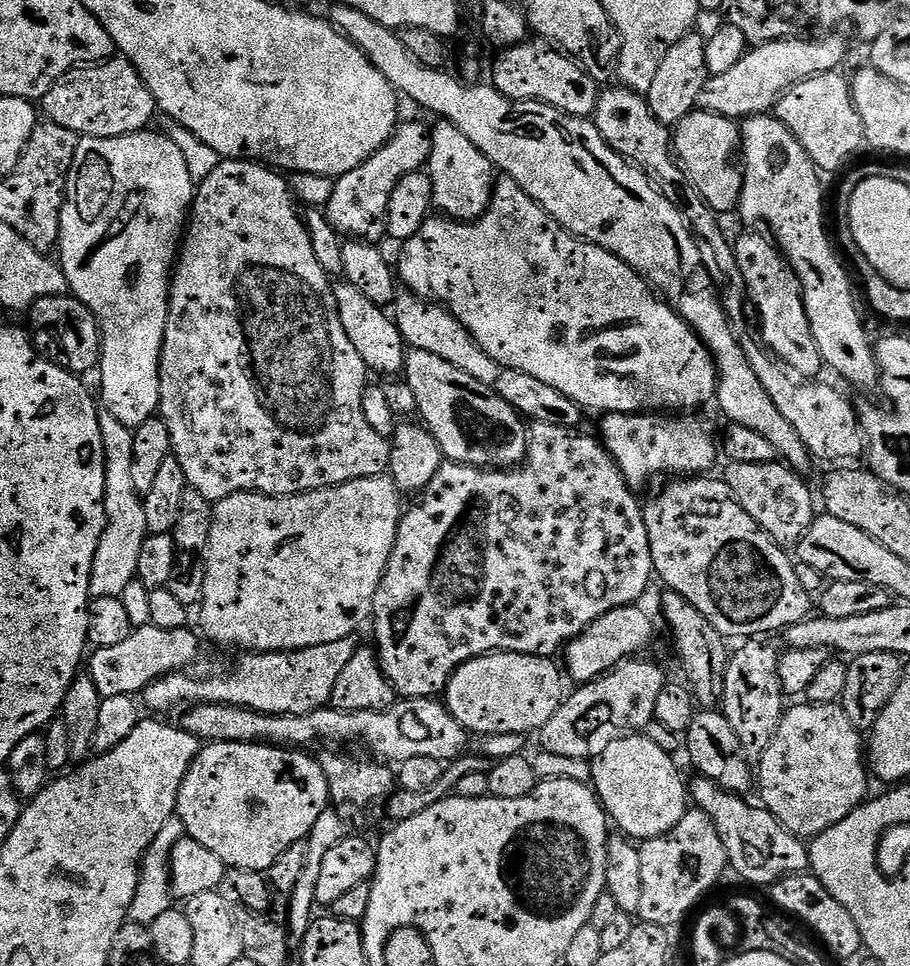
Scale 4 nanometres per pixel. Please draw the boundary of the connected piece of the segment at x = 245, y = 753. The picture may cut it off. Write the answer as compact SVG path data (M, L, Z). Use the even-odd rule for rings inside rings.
M221 740L219 742L205 743L201 747L200 753L194 758L192 765L189 766L188 773L182 782L180 793L178 794L176 815L184 823L185 833L192 836L194 842L202 842L202 846L206 846L206 850L211 850L212 853L218 854L218 858L222 858L222 862L229 869L241 868L243 872L267 873L268 868L274 866L274 862L278 862L278 858L285 850L290 846L307 841L314 822L318 822L318 818L326 811L330 804L326 774L322 770L319 759L315 755L307 756L304 752L307 751L293 750L288 746L273 746L267 742L237 744L234 740Z

